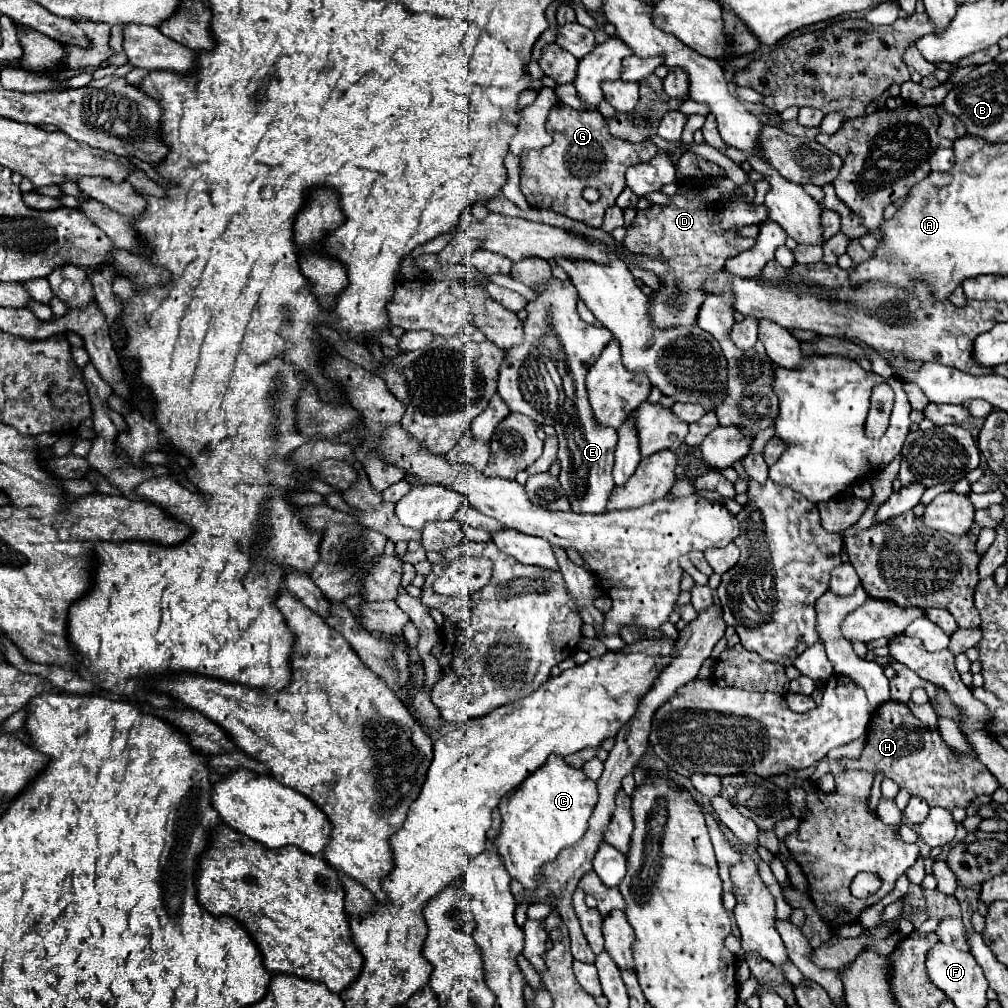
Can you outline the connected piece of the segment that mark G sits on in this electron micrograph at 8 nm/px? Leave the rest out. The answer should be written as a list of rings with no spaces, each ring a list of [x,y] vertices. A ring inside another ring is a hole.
[[[561,102],[551,108],[547,130],[553,136],[553,144],[521,154],[521,192],[533,208],[565,214],[587,226],[601,226],[605,210],[615,206],[617,196],[625,188],[627,168],[649,162],[657,154],[657,146],[651,140],[637,144],[621,140],[609,134],[605,122],[607,118],[597,110],[579,112]],[[585,188],[599,190],[601,198],[593,204],[587,202],[581,196]]]

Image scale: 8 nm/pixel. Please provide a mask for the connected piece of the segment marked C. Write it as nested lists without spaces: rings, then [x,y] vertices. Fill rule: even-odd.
[[[549,756],[547,762],[525,778],[511,794],[501,798],[499,812],[503,828],[495,846],[507,872],[525,888],[543,886],[543,866],[553,862],[563,848],[573,846],[589,830],[589,818],[597,804],[597,786],[593,780],[577,780],[577,768],[565,764],[561,756]]]

